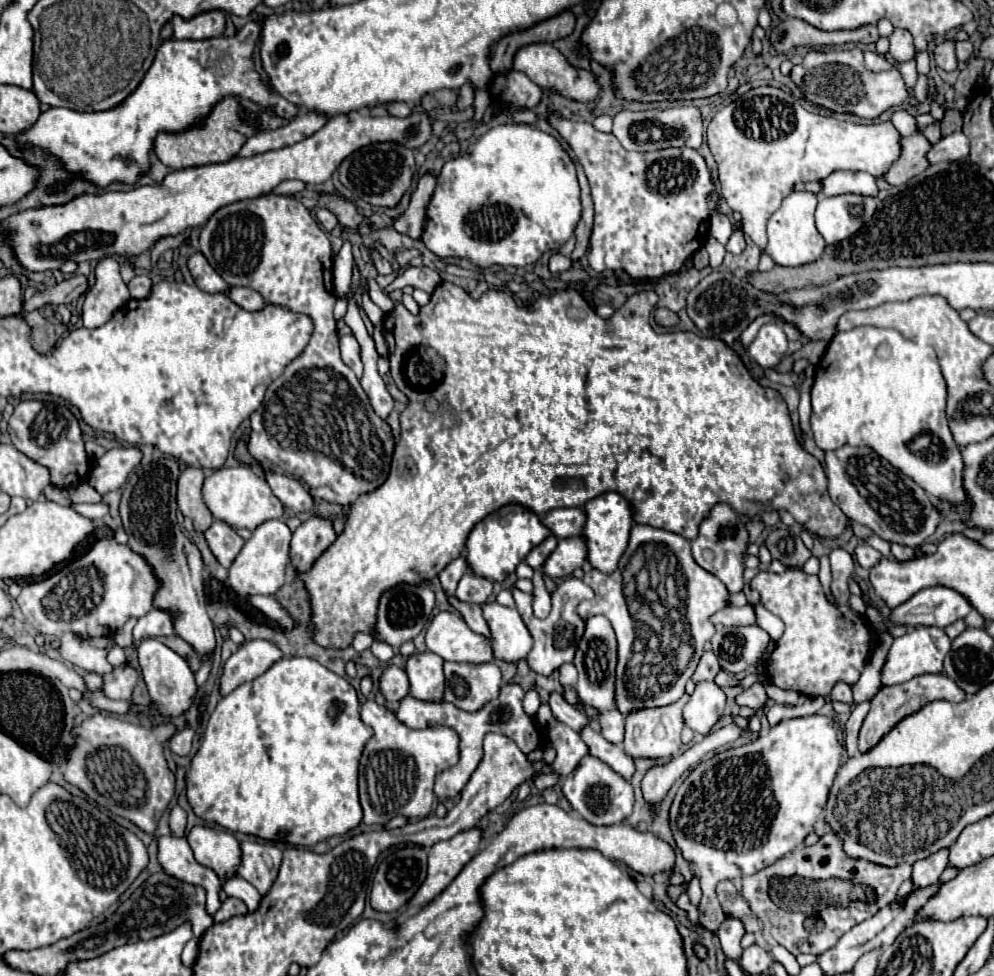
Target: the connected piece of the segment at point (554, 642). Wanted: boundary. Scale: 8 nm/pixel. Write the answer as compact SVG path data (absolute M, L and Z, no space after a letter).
M568 578L564 582L564 592L566 592L566 600L556 600L556 608L552 608L552 614L546 618L546 620L538 620L532 612L532 594L524 594L522 590L518 588L512 588L512 596L516 600L516 608L526 624L526 628L530 630L530 636L534 640L532 644L532 650L530 654L526 656L528 660L528 666L530 670L538 672L538 674L544 674L544 676L550 676L554 670L558 670L564 662L572 662L574 658L574 652L576 652L576 646L582 638L582 632L584 632L584 620L576 614L576 606L582 602L582 600L590 600L594 598L594 592L590 586L586 586L582 580L578 578Z

